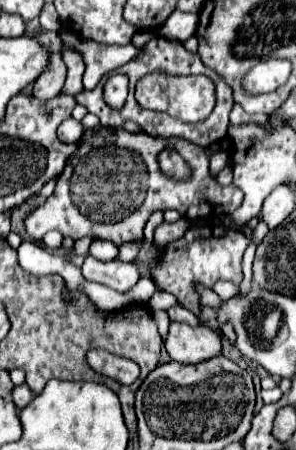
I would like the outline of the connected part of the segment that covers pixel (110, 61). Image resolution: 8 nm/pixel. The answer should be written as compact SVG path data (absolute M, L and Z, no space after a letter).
M65 29L59 31L59 37L65 43L65 47L77 51L83 57L83 63L85 63L83 87L85 89L93 89L105 73L125 65L129 59L133 59L135 55L139 55L143 51L143 47L137 47L133 43L129 43L125 47L99 45L99 43L93 43L91 39L77 37L75 33L65 31Z

